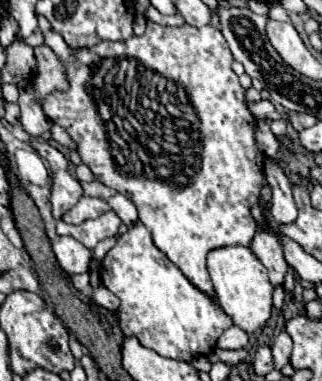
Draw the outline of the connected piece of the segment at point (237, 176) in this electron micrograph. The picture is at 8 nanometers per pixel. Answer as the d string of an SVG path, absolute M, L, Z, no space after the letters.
M147 22L147 30L143 36L133 36L127 42L101 42L93 48L81 48L81 50L71 50L69 44L65 44L65 40L55 34L49 32L47 46L51 46L55 50L55 54L67 64L67 76L69 76L69 90L67 92L51 92L45 102L43 102L43 110L47 114L47 118L55 124L59 124L61 128L65 128L69 132L69 136L79 144L79 156L83 160L83 164L87 164L91 168L91 172L109 188L125 194L139 210L139 220L147 226L147 230L153 234L153 242L155 246L167 254L167 258L187 276L187 280L201 292L205 292L207 296L215 298L215 290L207 272L207 254L215 248L223 248L223 246L247 246L255 234L255 220L251 216L251 206L257 202L259 198L259 190L263 184L263 154L259 152L257 144L255 144L255 118L249 112L249 108L245 106L245 90L239 84L237 74L231 70L231 50L223 38L223 34L219 30L215 30L213 26L203 26L203 28L195 28L195 26L181 26L181 28L171 28L171 26L161 26L155 22Z

